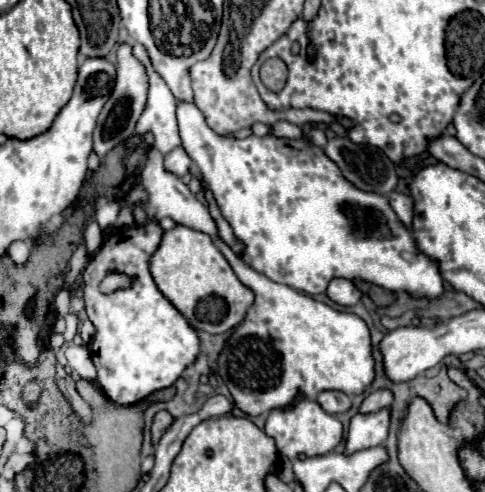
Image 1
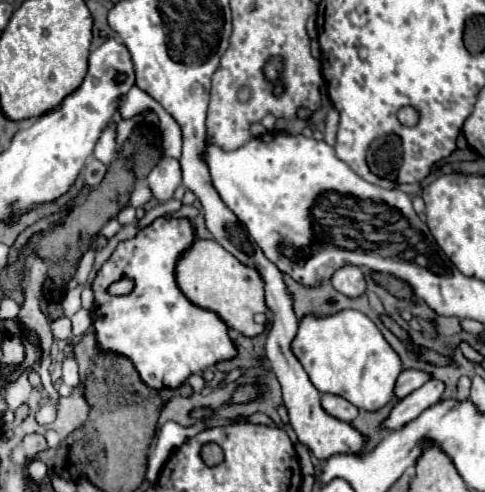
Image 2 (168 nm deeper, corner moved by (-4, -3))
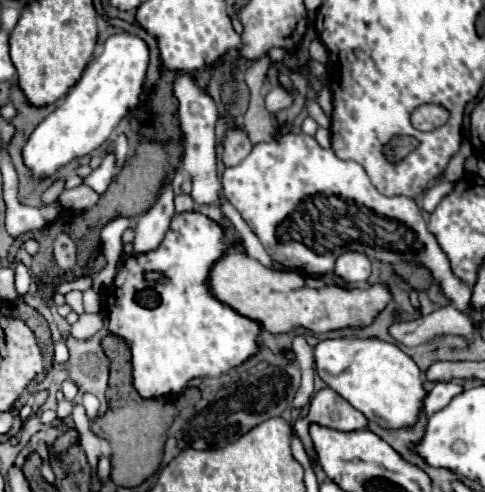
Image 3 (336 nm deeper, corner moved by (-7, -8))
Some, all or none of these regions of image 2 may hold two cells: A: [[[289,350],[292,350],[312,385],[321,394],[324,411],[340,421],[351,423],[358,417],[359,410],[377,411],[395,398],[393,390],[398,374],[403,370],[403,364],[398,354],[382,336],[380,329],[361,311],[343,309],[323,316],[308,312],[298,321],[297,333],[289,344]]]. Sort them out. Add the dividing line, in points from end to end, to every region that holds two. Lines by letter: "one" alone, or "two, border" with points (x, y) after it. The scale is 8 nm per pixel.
A: two, border (321, 394), (336, 394), (345, 398), (359, 409)

